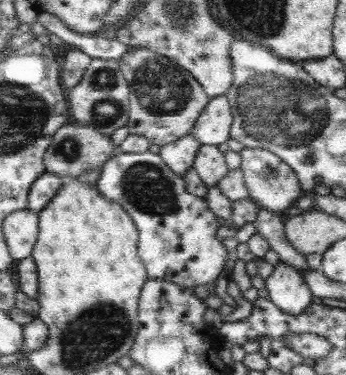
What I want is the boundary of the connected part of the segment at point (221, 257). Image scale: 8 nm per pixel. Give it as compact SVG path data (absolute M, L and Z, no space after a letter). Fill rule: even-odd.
M146 150L142 153L122 153L114 155L102 165L102 172L95 183L102 197L112 199L122 205L130 214L139 234L138 254L147 270L148 279L176 282L183 288L192 288L204 284L217 283L227 264L227 249L218 241L216 235L220 221L210 211L207 200L190 193L185 181L178 177L156 153Z

